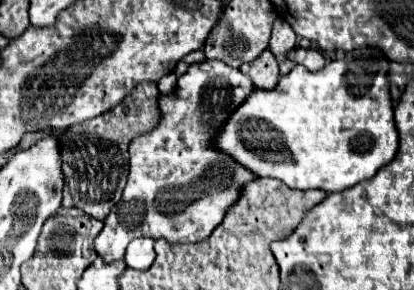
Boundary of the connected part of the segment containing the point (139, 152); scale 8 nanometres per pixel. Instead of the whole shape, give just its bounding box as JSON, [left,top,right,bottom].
[94,59,254,263]

